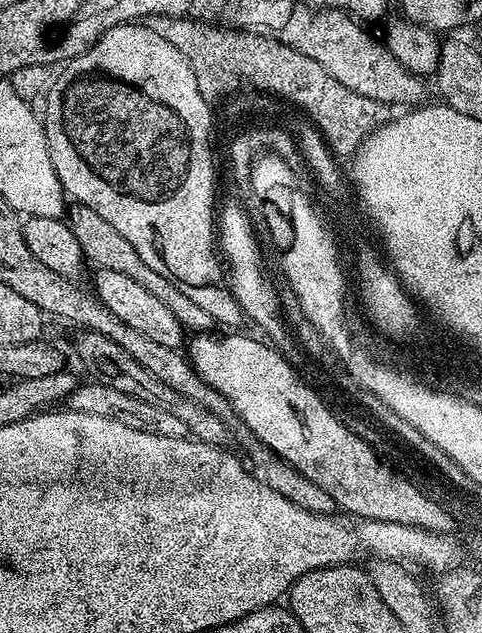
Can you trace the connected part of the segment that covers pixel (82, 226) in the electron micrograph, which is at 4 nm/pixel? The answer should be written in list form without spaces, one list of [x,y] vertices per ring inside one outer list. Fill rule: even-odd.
[[[74,202],[67,211],[67,222],[71,233],[75,233],[75,241],[79,241],[79,249],[83,249],[86,260],[97,269],[115,269],[115,273],[127,273],[127,277],[131,277],[131,281],[139,281],[139,285],[143,285],[143,289],[147,289],[147,293],[155,293],[155,297],[159,297],[159,301],[163,301],[163,305],[167,305],[167,309],[171,309],[171,313],[175,313],[175,317],[181,322],[182,327],[192,329],[197,333],[209,333],[214,330],[215,324],[211,313],[207,313],[195,301],[191,301],[191,297],[187,297],[187,293],[179,293],[179,289],[175,289],[175,281],[167,281],[167,277],[163,277],[163,273],[158,273],[156,269],[151,269],[151,265],[147,265],[147,261],[143,261],[139,257],[139,253],[135,253],[131,241],[127,241],[127,237],[123,237],[123,233],[119,233],[119,229],[115,229],[115,225],[110,225],[103,217],[99,217],[99,213],[95,213],[95,209],[91,209],[87,205]]]

